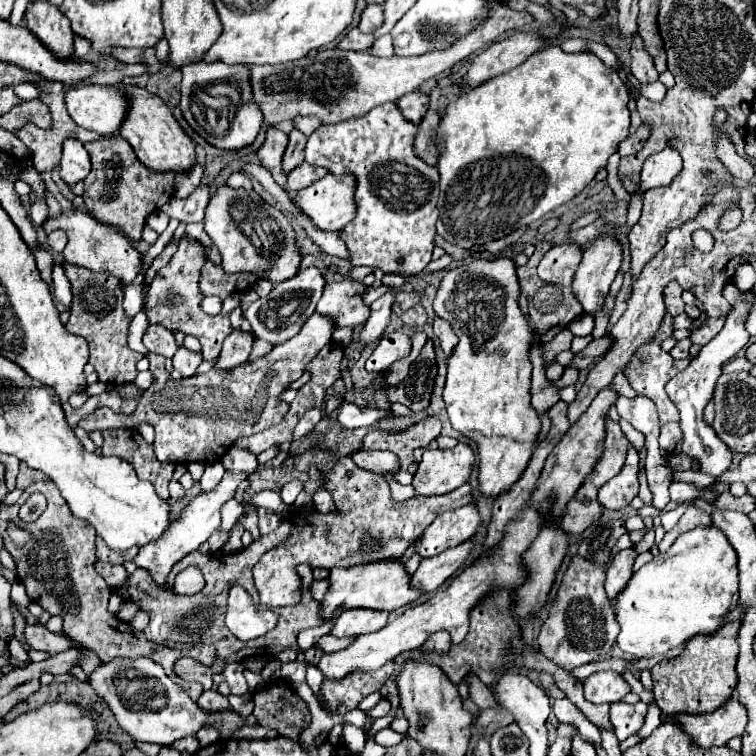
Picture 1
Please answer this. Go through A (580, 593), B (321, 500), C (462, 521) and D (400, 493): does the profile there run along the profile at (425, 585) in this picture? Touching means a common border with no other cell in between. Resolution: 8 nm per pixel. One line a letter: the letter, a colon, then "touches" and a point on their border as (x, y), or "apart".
A: apart
B: apart
C: touches (446, 550)
D: apart

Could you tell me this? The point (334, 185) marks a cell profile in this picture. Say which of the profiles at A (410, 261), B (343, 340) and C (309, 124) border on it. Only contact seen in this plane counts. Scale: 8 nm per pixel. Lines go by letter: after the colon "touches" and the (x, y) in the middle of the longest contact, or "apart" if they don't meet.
A: touches (353, 195)
B: apart
C: apart

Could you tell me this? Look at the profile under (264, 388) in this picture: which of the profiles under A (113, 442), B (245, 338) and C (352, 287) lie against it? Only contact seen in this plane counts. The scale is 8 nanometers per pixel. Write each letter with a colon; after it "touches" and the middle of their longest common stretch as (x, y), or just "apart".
A: touches (158, 458)
B: touches (228, 370)
C: touches (327, 316)

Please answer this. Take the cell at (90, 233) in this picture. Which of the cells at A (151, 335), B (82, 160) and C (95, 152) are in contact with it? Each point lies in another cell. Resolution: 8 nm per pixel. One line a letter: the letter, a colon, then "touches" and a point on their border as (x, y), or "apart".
A: apart
B: apart
C: touches (106, 225)

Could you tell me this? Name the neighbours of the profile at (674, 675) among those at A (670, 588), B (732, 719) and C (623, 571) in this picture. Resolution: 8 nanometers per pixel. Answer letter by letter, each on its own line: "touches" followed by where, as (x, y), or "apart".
A: touches (705, 633)
B: touches (704, 712)
C: apart

